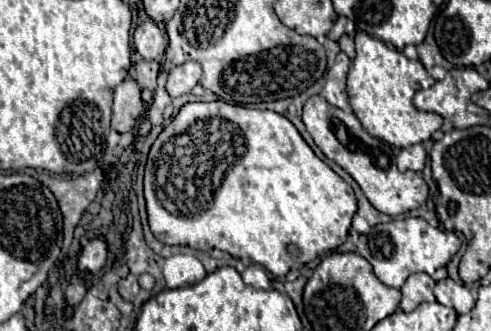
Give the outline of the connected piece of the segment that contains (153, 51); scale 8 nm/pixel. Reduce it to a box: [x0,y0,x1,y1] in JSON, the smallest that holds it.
[133,20,167,60]

